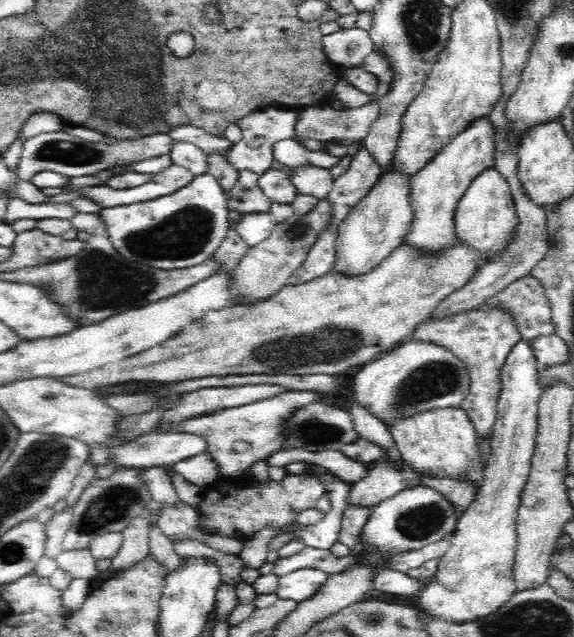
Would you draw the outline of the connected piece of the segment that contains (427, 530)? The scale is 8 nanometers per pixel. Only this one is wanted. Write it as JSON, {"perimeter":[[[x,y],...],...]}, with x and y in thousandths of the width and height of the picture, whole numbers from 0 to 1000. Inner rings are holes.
{"perimeter":[[[737,760],[720,761],[650,796],[639,823],[631,829],[627,854],[641,860],[655,860],[662,867],[676,867],[676,870],[697,871],[716,863],[728,865],[787,840],[798,813],[793,796],[782,786],[774,785],[756,766]]]}

